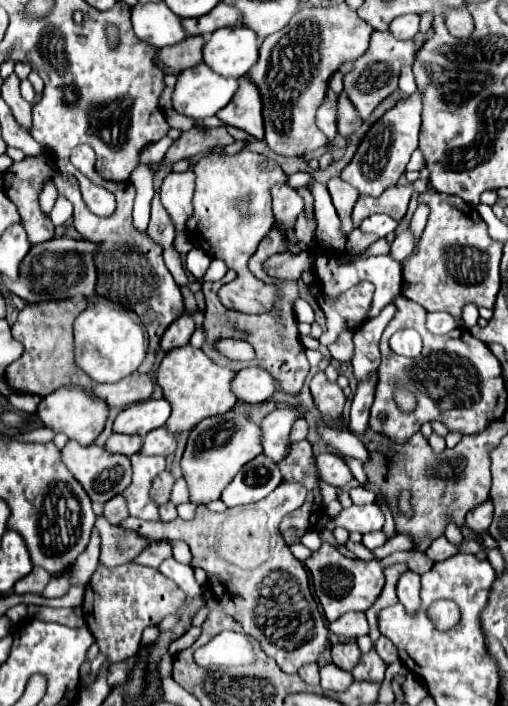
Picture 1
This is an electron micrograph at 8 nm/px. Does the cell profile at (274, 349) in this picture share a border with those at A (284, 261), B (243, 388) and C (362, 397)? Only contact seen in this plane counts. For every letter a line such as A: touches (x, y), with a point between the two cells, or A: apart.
A: touches (289, 279)
B: touches (268, 372)
C: apart

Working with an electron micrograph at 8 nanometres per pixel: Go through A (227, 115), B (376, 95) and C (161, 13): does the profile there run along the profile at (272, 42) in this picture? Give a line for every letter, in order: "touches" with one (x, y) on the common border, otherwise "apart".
A: touches (261, 103)
B: touches (367, 48)
C: apart

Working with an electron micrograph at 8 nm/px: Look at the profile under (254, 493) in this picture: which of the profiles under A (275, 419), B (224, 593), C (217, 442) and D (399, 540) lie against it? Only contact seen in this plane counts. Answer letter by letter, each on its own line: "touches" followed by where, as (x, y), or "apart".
A: touches (270, 457)
B: touches (256, 501)
C: touches (238, 471)
D: apart

